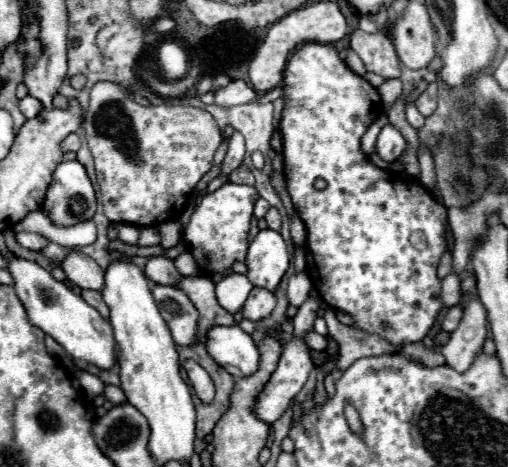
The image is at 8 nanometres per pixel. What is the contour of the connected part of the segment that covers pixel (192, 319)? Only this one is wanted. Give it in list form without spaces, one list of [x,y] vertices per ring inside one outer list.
[[[156,286],[152,290],[152,296],[158,304],[158,310],[162,318],[166,320],[170,334],[176,344],[188,346],[196,342],[196,322],[198,322],[198,312],[190,298],[178,290],[176,286]]]

